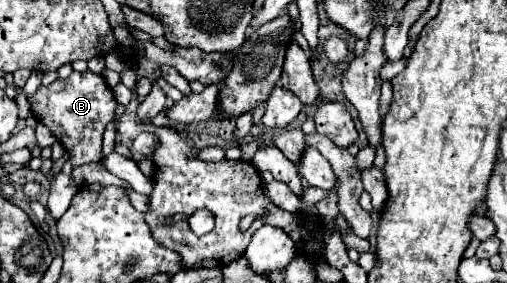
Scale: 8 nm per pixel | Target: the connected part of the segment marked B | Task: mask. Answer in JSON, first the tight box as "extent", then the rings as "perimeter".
{"extent":[28,70,118,168],"perimeter":[[[90,70],[72,72],[68,78],[58,78],[50,86],[40,86],[32,96],[28,96],[28,102],[32,114],[52,130],[66,150],[70,150],[70,162],[74,168],[102,160],[102,134],[106,124],[114,120],[118,104],[100,74]]]}

